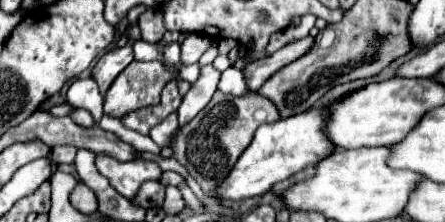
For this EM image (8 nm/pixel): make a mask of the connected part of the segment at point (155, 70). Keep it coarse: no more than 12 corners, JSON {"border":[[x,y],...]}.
{"border":[[131,61],[105,95],[103,113],[125,117],[159,103],[169,81],[191,84],[157,61]]}

